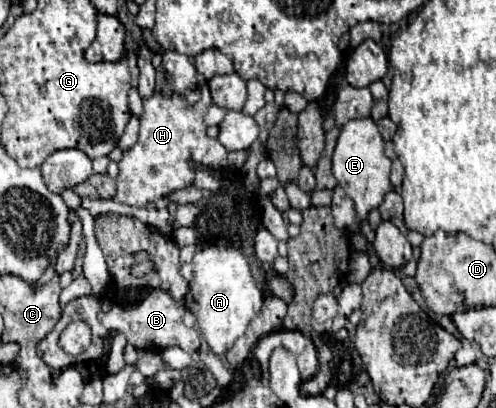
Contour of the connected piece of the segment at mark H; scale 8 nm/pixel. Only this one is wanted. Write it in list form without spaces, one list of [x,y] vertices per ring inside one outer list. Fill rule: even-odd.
[[[202,85],[202,97],[194,107],[186,107],[186,101],[180,95],[164,97],[154,93],[150,99],[144,99],[144,115],[140,117],[138,141],[132,149],[124,151],[120,159],[118,189],[114,201],[126,203],[132,207],[152,207],[154,199],[164,197],[172,191],[192,185],[194,171],[198,167],[222,169],[226,167],[226,149],[218,139],[206,135],[204,115],[212,105],[212,97],[206,85]]]

